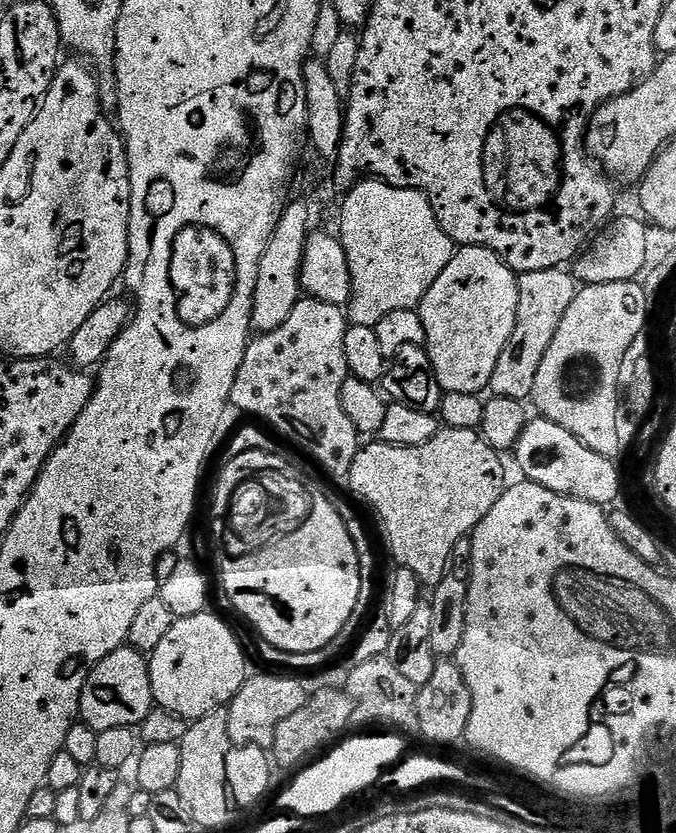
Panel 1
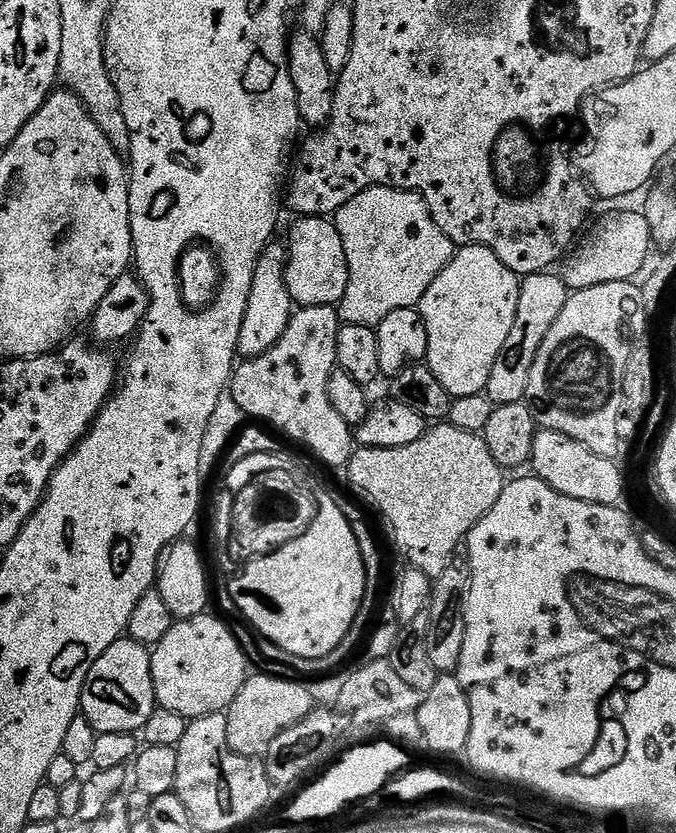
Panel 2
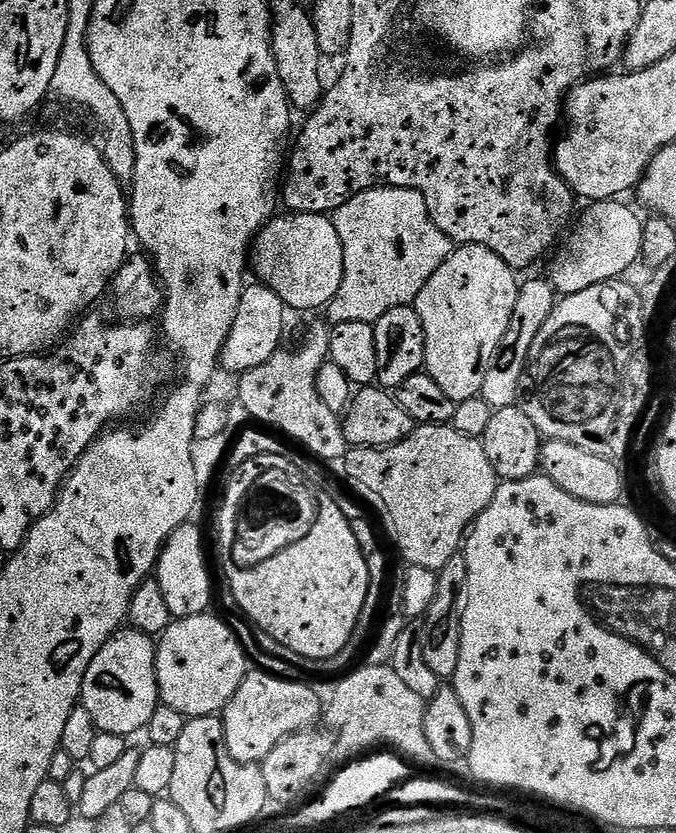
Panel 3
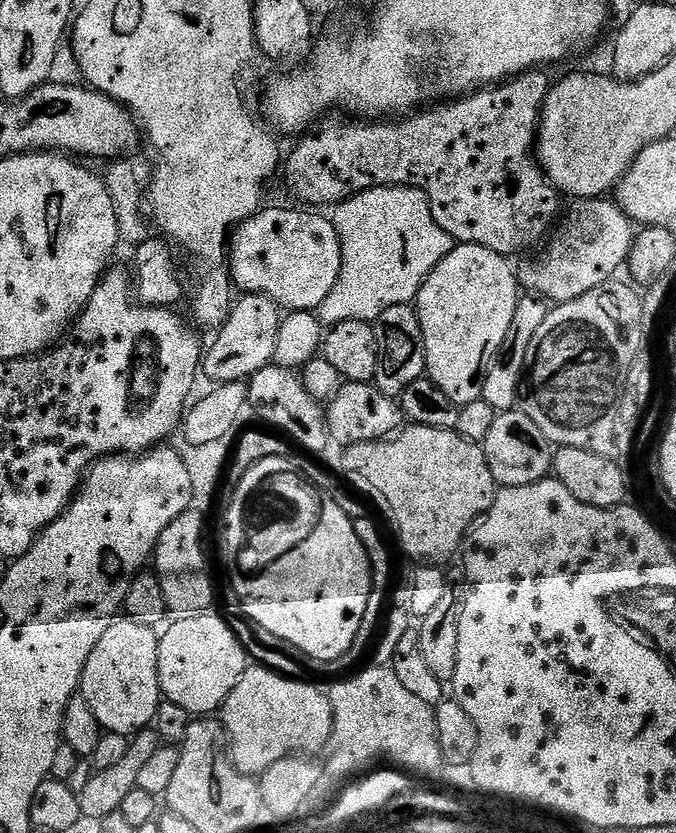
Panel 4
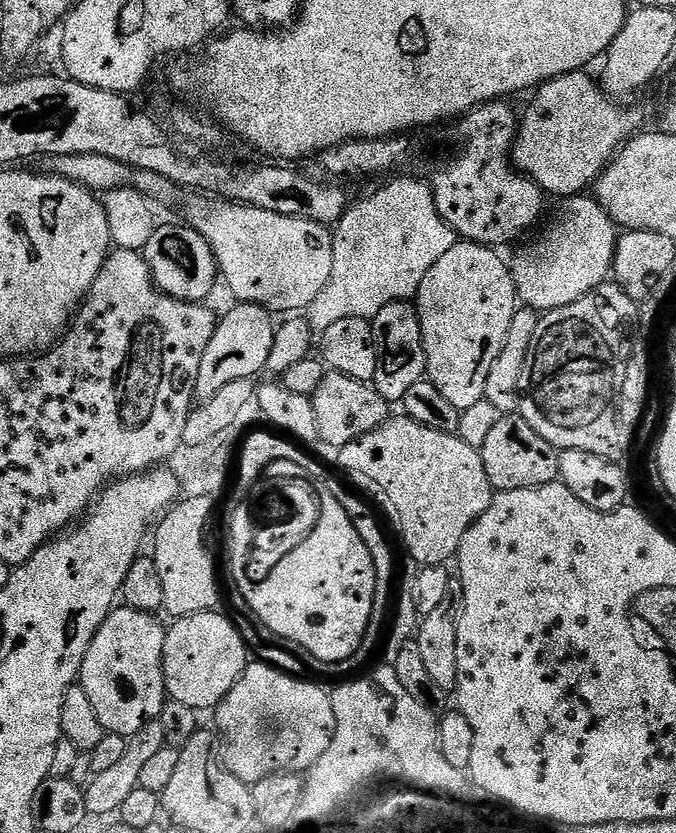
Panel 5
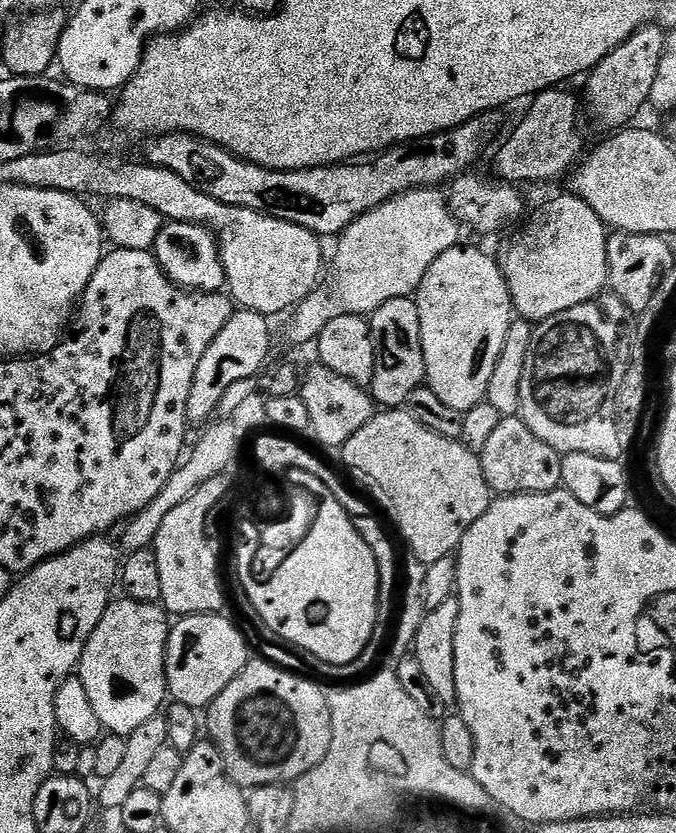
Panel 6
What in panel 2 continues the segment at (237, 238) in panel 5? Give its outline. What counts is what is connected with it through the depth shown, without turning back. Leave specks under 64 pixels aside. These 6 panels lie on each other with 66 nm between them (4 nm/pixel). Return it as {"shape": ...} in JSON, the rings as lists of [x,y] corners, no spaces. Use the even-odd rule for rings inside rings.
{"shape":[[[301,217],[290,232],[290,261],[284,266],[284,281],[293,303],[299,307],[336,306],[348,287],[348,264],[342,238],[327,217]]]}

